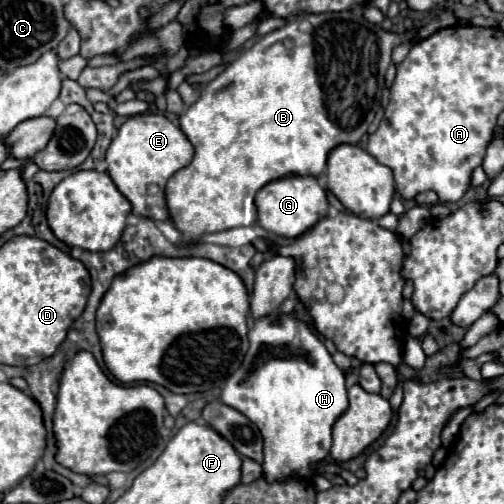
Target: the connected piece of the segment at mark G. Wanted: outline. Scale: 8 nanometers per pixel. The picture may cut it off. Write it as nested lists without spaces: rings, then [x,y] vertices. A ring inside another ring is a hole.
[[[284,176],[272,180],[256,194],[254,202],[258,208],[258,224],[264,230],[284,238],[298,238],[316,222],[320,222],[328,212],[326,190],[320,186],[316,176]]]

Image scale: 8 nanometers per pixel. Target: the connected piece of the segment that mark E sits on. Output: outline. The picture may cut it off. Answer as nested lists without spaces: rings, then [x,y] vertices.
[[[146,112],[128,118],[120,126],[118,136],[112,140],[106,152],[106,162],[108,162],[108,174],[112,176],[116,188],[130,200],[132,214],[150,220],[170,222],[170,214],[164,200],[164,186],[176,170],[192,162],[192,156],[194,156],[194,146],[178,126],[174,126],[162,114]]]

